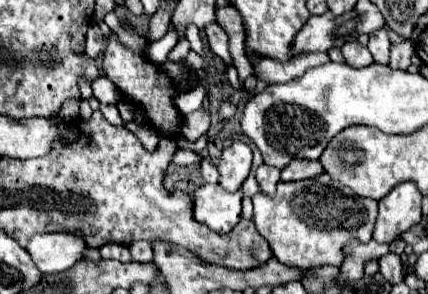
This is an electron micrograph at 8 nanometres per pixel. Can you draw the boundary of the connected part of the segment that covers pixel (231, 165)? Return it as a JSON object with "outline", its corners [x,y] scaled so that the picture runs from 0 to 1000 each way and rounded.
{"outline":[[[547,483],[519,510],[519,537],[509,558],[514,633],[523,646],[561,646],[565,619],[579,605],[589,571],[589,510],[565,483]]]}

